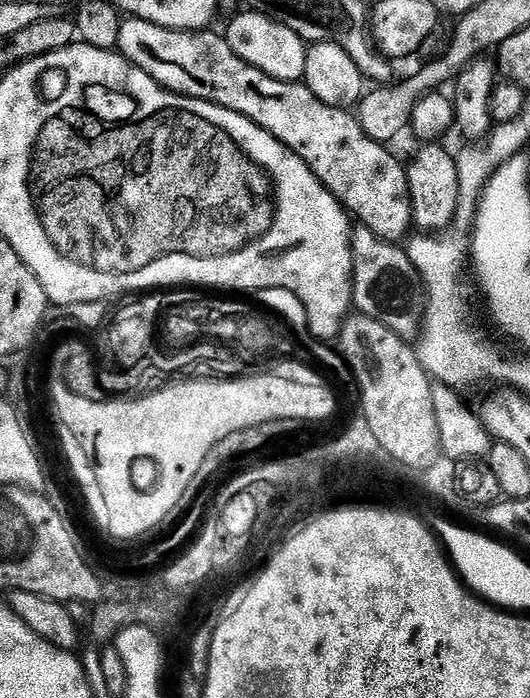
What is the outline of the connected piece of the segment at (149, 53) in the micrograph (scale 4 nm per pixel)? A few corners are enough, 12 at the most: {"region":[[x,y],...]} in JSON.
{"region":[[128,18],[121,56],[169,92],[234,110],[340,204],[389,149],[348,152],[344,114],[212,30]]}

